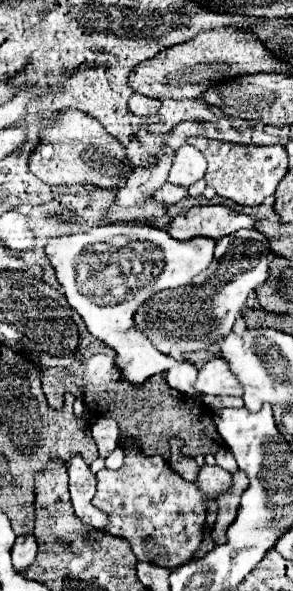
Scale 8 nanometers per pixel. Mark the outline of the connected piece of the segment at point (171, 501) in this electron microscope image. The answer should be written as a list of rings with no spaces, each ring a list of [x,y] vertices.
[[[122,436],[118,440],[120,448],[124,450],[124,466],[120,470],[100,470],[96,474],[96,496],[92,504],[100,510],[104,510],[110,516],[110,526],[106,532],[112,536],[126,538],[132,546],[132,552],[140,562],[152,562],[164,568],[178,568],[178,564],[186,564],[186,560],[192,560],[194,552],[198,550],[202,542],[202,526],[206,520],[206,502],[216,500],[218,494],[226,492],[230,488],[230,472],[226,472],[220,466],[202,466],[198,482],[186,482],[182,480],[162,456],[146,456],[140,452],[138,444],[130,436]]]

